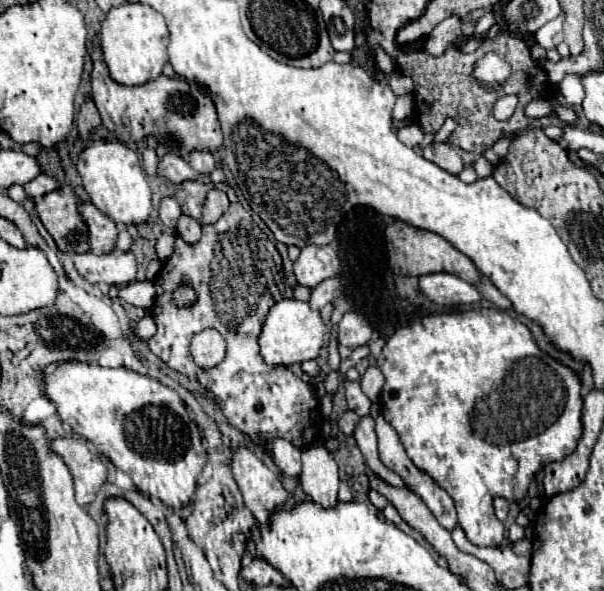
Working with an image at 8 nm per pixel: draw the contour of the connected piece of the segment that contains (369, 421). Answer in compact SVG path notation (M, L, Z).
M365 416L361 418L361 421L354 430L353 438L357 440L357 446L359 450L363 452L365 456L365 462L367 466L371 468L373 474L377 474L379 478L383 478L387 484L391 486L397 486L397 488L407 488L407 484L403 482L401 476L397 476L395 472L387 470L379 456L377 456L377 436L375 433L375 422L371 416Z

